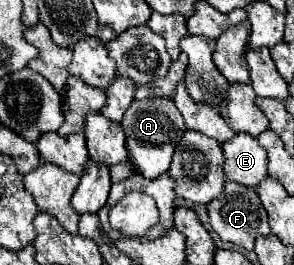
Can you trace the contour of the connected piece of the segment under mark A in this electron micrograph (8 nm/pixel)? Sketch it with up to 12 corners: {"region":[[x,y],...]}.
{"region":[[172,98],[134,100],[122,130],[132,166],[156,178],[186,132]]}

